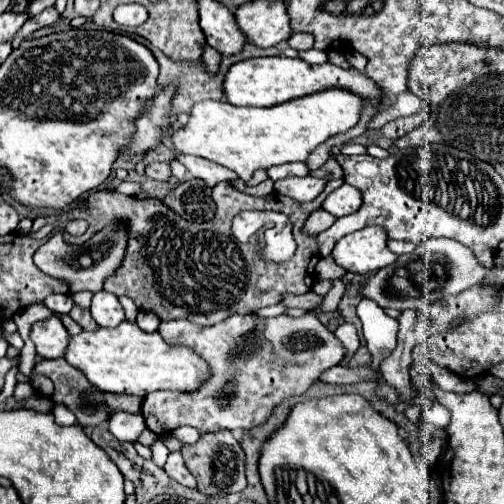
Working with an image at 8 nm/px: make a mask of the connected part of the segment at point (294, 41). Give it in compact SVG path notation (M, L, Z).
M294 33L290 39L288 39L288 45L296 51L306 51L306 49L312 49L314 41L310 35L300 35L300 33Z

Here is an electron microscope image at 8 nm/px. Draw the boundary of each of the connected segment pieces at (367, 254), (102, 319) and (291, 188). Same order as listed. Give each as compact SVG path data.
M372 225L356 233L350 233L348 237L342 237L336 243L332 255L336 263L342 265L346 271L368 275L376 273L386 265L392 265L398 259L398 255L394 255L386 243L386 229Z
M98 291L98 293L94 293L90 311L92 311L94 321L96 321L100 327L114 329L114 327L118 327L118 325L124 321L124 309L122 309L118 297L112 295L112 293L108 293L108 291Z
M306 175L306 177L288 177L282 181L276 181L274 189L276 193L302 203L302 201L314 201L324 191L324 185L326 185L326 179Z

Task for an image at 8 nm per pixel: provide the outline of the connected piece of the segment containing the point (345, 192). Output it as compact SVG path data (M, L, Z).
M342 185L338 187L326 201L324 201L324 209L336 217L344 217L350 215L354 211L358 211L362 205L362 195L358 189L350 187L350 185Z

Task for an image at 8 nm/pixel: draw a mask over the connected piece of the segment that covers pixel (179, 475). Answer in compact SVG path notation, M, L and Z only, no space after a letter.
M172 451L172 453L168 455L168 461L166 461L166 465L164 465L164 471L166 471L172 479L176 479L178 483L182 483L182 485L186 485L186 487L190 487L190 489L196 489L196 479L194 479L194 475L186 469L180 451Z

